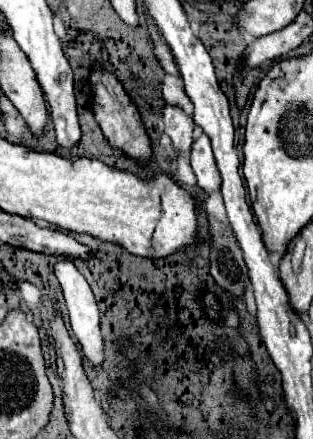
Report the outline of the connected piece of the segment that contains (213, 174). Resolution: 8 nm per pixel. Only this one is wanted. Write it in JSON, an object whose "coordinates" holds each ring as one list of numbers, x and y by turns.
{"coordinates":[[202,134,194,144,192,144,192,152,190,152,190,164,192,170,198,178,198,186,206,192,212,194,216,190,220,190,220,172,216,168,216,160,212,156,212,148,210,148,210,140,206,140,206,134]]}

